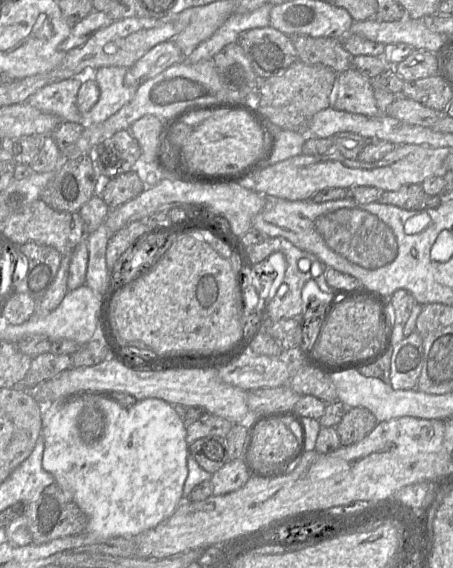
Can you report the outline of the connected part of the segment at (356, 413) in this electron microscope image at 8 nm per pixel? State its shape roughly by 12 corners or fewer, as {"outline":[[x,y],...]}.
{"outline":[[364,407],[348,408],[336,426],[342,446],[378,424]]}

